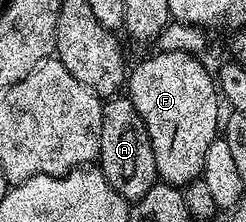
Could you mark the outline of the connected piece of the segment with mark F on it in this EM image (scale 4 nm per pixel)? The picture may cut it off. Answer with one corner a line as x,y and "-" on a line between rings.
160,50
149,58
144,58
136,67
131,67
126,78
126,96
138,108
138,116
146,124
150,144
154,148
154,164
159,181
181,188
199,179
204,173
206,148
218,137
218,127
222,122
222,98
218,93
213,71
207,70
199,62
195,53
187,54
181,50

